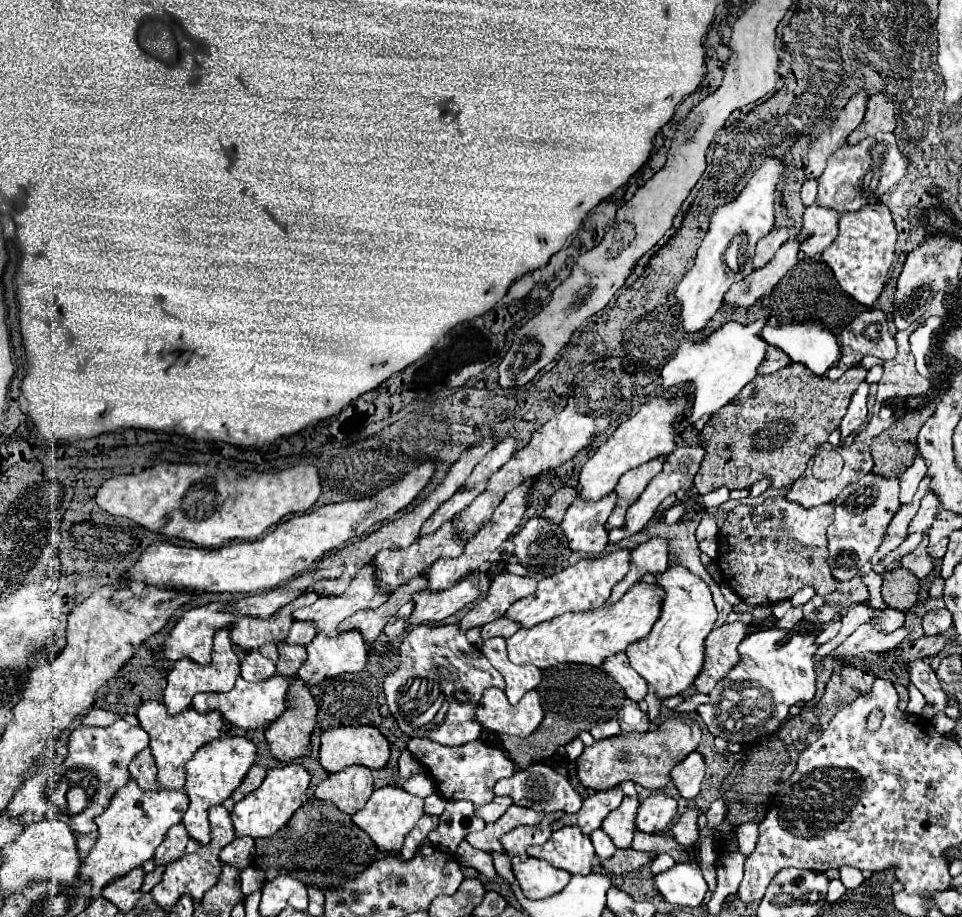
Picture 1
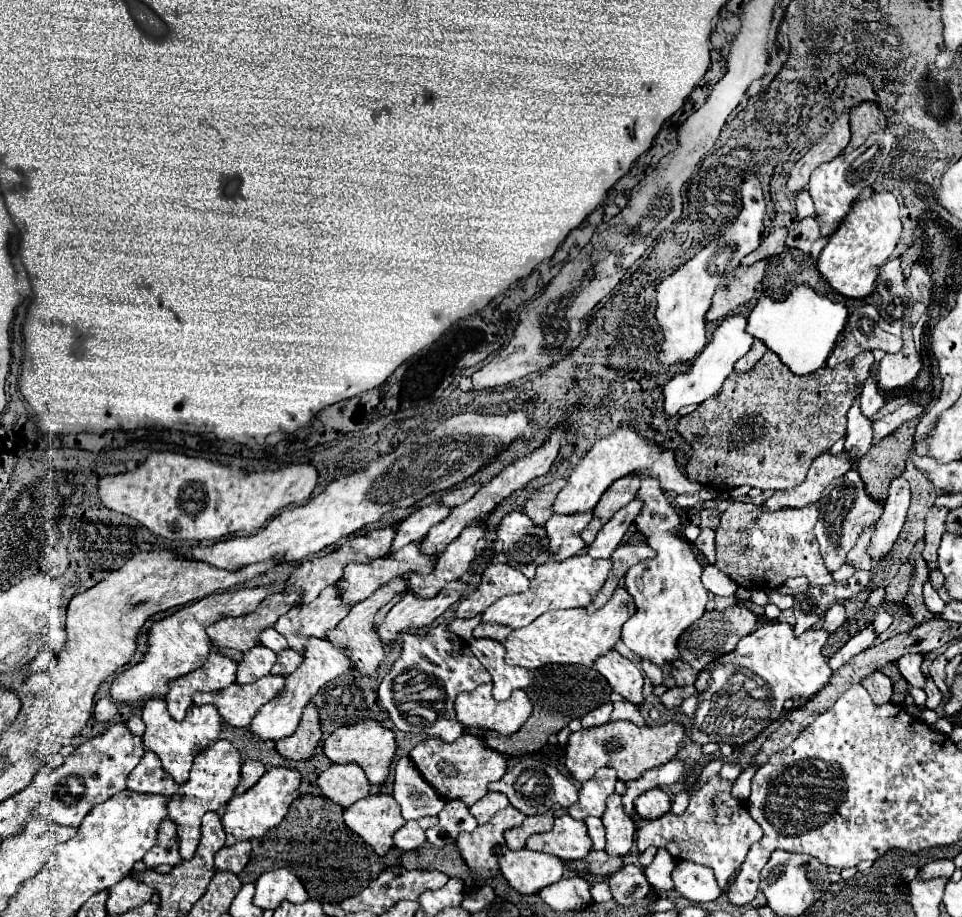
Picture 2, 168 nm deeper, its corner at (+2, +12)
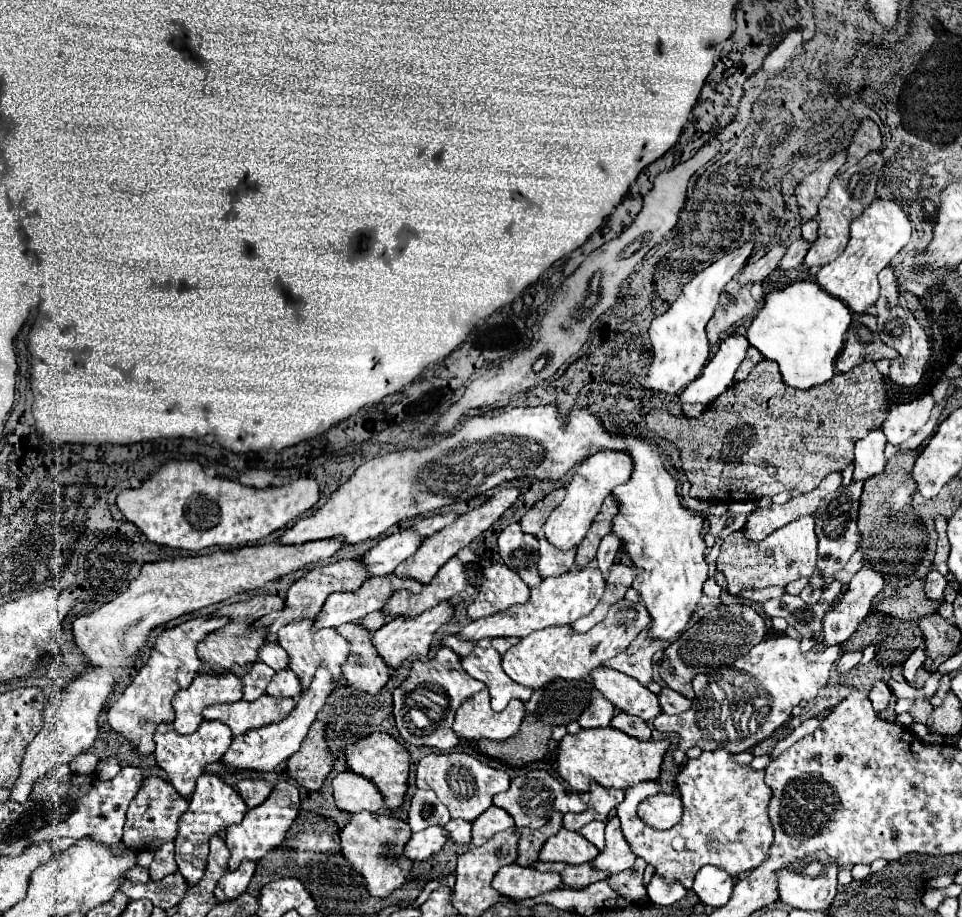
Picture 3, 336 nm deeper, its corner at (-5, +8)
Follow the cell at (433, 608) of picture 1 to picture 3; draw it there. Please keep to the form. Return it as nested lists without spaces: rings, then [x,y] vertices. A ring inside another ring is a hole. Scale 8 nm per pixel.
[[[442,601],[434,609],[422,613],[422,615],[418,615],[414,619],[394,617],[390,623],[386,623],[384,627],[380,627],[378,631],[372,633],[372,641],[374,641],[376,649],[378,649],[378,653],[384,657],[386,665],[396,669],[408,657],[424,657],[424,655],[428,655],[428,649],[430,649],[434,633],[438,631],[440,625],[448,623],[452,617],[454,617],[454,607],[450,605],[450,601]]]

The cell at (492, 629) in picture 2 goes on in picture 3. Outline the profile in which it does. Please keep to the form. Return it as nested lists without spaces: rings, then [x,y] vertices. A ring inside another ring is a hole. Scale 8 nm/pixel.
[[[492,637],[490,639],[490,645],[500,653],[500,655],[504,655],[512,645],[516,645],[520,639],[516,639],[516,637]]]

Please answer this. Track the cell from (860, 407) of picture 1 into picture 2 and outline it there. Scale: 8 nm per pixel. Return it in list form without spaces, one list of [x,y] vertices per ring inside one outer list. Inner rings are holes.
[[[855,399],[853,409],[847,413],[847,435],[845,435],[845,453],[851,453],[851,457],[861,459],[863,455],[869,453],[873,447],[873,429],[871,421],[861,415],[859,409],[859,399]]]

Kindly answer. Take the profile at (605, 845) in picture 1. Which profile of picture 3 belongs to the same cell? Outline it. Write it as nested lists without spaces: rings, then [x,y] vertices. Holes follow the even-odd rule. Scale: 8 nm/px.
[[[592,821],[580,831],[580,835],[584,835],[590,843],[594,843],[600,851],[604,849],[604,823],[602,821]]]

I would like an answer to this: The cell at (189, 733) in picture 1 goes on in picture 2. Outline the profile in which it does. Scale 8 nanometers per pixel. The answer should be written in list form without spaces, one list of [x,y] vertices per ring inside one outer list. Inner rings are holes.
[[[151,699],[143,707],[141,715],[143,715],[143,723],[147,727],[145,735],[143,735],[145,747],[151,749],[161,759],[163,769],[179,785],[189,779],[189,771],[191,771],[195,755],[199,755],[203,749],[207,749],[211,743],[215,743],[219,739],[219,735],[221,735],[221,717],[219,717],[219,713],[217,713],[217,709],[213,705],[203,705],[203,707],[193,705],[187,711],[187,717],[181,723],[177,723],[167,713],[167,707],[165,707],[163,699]]]

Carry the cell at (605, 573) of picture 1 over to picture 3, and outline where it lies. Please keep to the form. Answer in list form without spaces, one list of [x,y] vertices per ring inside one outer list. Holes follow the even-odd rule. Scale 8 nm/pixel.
[[[598,567],[566,571],[558,577],[544,579],[540,587],[532,589],[532,595],[526,603],[514,605],[506,613],[494,613],[494,615],[468,623],[460,631],[460,637],[474,639],[474,641],[484,639],[484,637],[526,637],[538,629],[550,627],[550,625],[570,625],[576,619],[590,613],[594,609],[594,605],[598,605],[604,589],[606,589],[606,579],[602,577],[602,573],[598,573]]]

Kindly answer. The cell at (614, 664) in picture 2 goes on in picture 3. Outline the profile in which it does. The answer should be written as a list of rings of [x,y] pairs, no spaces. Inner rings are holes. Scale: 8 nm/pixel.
[[[598,667],[592,671],[594,687],[622,711],[636,715],[644,721],[650,721],[662,713],[658,705],[658,695],[654,695],[648,687],[644,687],[638,679],[620,673],[616,669]]]

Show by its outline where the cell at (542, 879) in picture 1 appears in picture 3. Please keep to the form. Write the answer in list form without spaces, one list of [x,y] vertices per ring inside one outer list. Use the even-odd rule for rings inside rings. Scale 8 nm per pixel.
[[[514,863],[502,867],[492,885],[506,897],[526,899],[558,889],[562,885],[562,877],[556,871],[538,871],[536,867],[522,867]]]

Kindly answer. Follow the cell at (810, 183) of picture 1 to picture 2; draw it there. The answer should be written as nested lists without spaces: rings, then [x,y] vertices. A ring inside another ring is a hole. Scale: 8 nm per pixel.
[[[807,191],[797,193],[795,203],[797,203],[797,217],[799,217],[799,219],[805,219],[805,217],[813,217],[813,215],[815,215],[815,211],[813,211],[813,201],[811,201],[811,197],[809,197]]]

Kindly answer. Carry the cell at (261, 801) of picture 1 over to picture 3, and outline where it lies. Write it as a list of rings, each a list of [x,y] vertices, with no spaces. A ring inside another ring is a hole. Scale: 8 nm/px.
[[[280,781],[274,785],[272,793],[270,793],[270,799],[266,799],[262,805],[256,805],[254,809],[248,809],[242,823],[238,825],[230,825],[226,829],[226,835],[224,835],[224,841],[230,849],[230,863],[228,863],[228,869],[236,869],[240,865],[240,861],[244,859],[252,859],[252,861],[258,861],[262,859],[270,849],[278,847],[284,837],[286,837],[286,831],[290,829],[292,821],[296,819],[300,811],[300,797],[298,797],[298,789],[286,781]]]

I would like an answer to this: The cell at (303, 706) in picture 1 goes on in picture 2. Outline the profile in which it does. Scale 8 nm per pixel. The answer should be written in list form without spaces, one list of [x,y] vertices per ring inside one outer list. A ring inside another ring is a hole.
[[[315,703],[307,705],[303,711],[303,721],[295,735],[285,737],[283,741],[277,741],[277,751],[285,759],[293,761],[309,761],[315,755],[315,747],[321,739],[321,727],[319,727],[319,713]]]

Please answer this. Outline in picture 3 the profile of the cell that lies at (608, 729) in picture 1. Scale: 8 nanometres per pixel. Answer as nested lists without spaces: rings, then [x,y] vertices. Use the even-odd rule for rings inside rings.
[[[594,691],[592,693],[592,703],[590,707],[580,715],[578,723],[582,729],[594,729],[594,727],[608,727],[614,717],[614,705],[602,697],[602,693]]]

